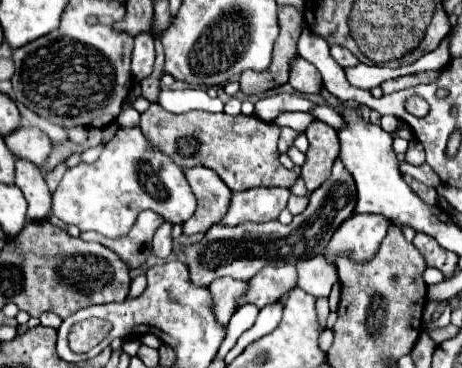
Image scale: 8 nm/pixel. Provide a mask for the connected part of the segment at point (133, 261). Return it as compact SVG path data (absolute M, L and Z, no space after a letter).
M146 210L144 214L138 216L136 226L124 238L110 240L110 238L104 238L102 234L96 234L96 232L82 232L80 238L86 242L98 242L98 244L110 248L112 252L116 252L120 256L120 260L128 266L128 270L136 270L150 256L152 236L162 222L164 222L164 218L160 218L160 214Z

